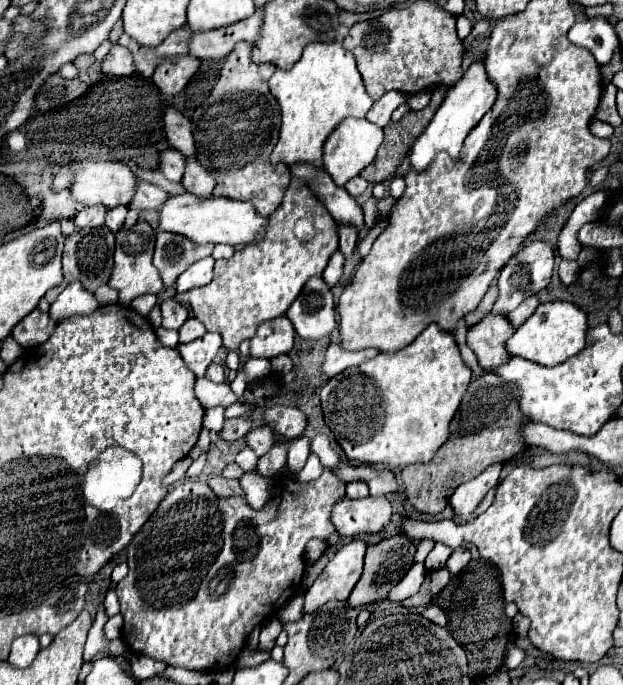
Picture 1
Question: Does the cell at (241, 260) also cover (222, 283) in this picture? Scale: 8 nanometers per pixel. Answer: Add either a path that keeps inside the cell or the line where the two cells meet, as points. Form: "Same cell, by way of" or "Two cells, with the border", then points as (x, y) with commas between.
Same cell, by way of (230, 271)

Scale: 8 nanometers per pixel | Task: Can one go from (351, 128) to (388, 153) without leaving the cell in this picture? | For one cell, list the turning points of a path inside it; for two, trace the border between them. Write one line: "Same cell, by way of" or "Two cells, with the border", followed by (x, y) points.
Two cells, with the border (360, 176), (360, 173), (374, 162), (378, 149), (385, 139), (384, 128)

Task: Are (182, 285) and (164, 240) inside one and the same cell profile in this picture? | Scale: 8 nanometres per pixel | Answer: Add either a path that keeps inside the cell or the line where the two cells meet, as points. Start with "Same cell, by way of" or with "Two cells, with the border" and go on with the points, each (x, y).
Two cells, with the border (175, 286), (178, 277), (186, 269), (188, 269), (190, 265), (193, 265), (194, 263), (196, 263), (196, 261), (212, 256)

